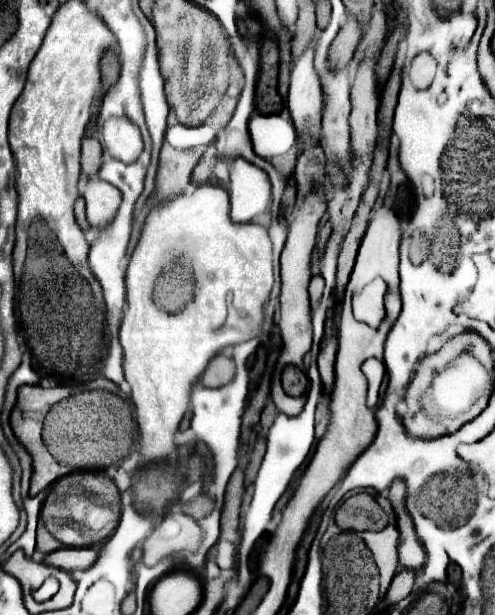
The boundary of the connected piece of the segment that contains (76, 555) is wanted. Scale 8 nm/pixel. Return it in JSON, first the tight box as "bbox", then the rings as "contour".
{"bbox":[43,546,97,572],"contour":[[[97,546],[95,548],[59,548],[51,554],[47,554],[43,558],[45,564],[61,568],[65,572],[73,572],[73,570],[85,570],[87,566],[91,566],[91,562],[95,562],[97,558]]]}

